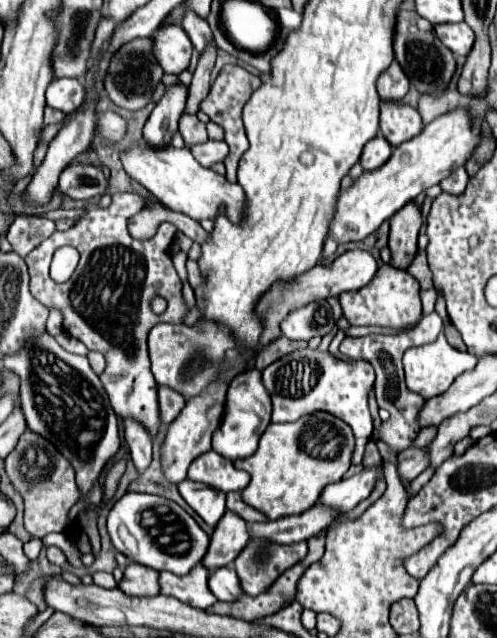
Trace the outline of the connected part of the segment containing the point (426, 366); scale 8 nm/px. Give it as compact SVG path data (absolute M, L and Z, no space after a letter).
M441 331L439 337L433 343L421 345L421 347L411 347L405 351L403 355L403 367L405 367L405 381L407 387L415 393L419 393L421 397L429 399L435 395L441 395L443 391L447 391L451 387L451 383L465 371L471 371L477 365L477 359L469 353L461 353L455 347L451 347L445 339L445 333Z

